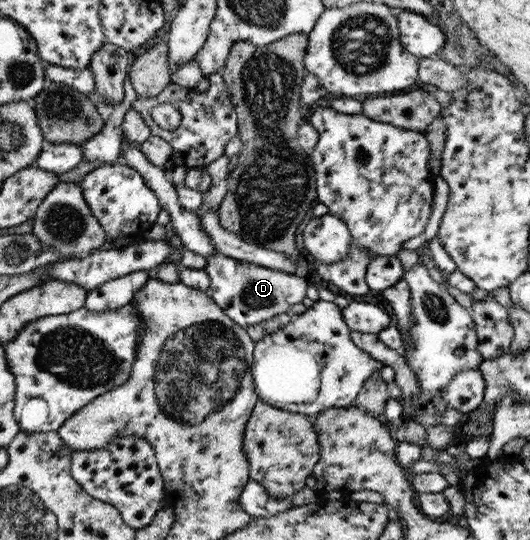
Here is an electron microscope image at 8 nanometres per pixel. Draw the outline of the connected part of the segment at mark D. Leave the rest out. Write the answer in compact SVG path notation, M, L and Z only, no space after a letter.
M219 253L212 254L205 260L206 265L203 270L210 280L207 296L211 297L235 324L244 328L269 320L278 314L287 313L289 306L305 298L307 286L305 279L294 273L263 268L258 264L249 264L245 260L235 260Z

